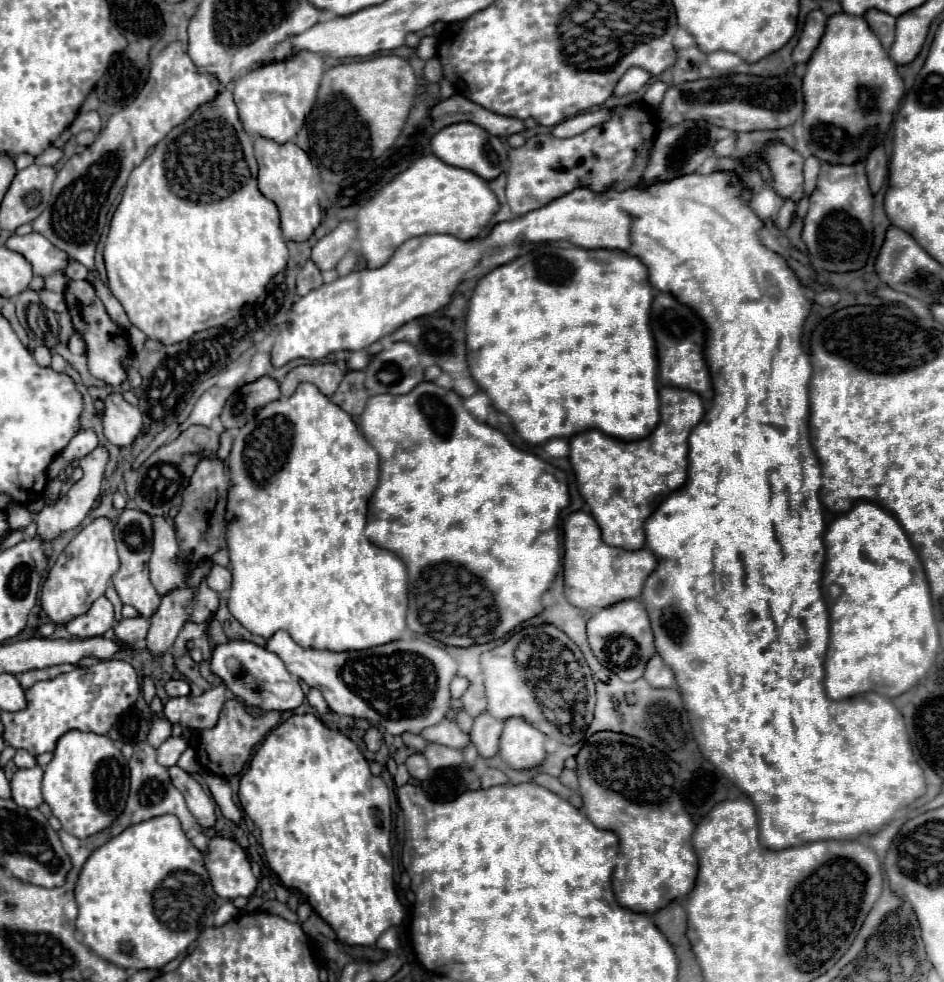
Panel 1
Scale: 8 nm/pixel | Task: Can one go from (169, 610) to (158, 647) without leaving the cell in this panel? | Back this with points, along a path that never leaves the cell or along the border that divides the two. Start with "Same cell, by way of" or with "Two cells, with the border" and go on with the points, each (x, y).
Same cell, by way of (172, 633)

